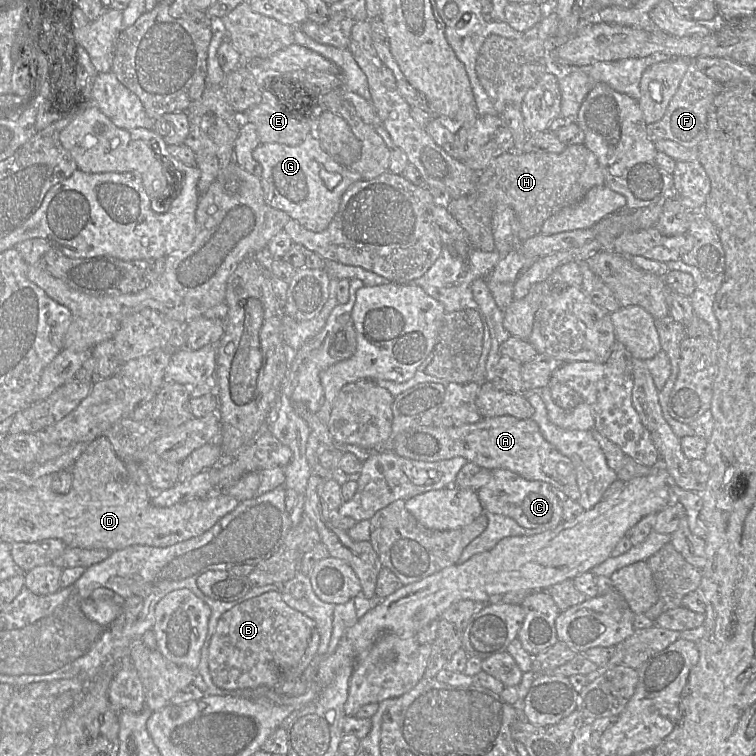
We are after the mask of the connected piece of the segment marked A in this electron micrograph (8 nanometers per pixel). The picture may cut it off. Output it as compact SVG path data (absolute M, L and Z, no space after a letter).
M497 416L454 427L419 426L398 434L392 450L401 457L424 462L463 457L481 469L507 469L526 480L549 483L571 500L580 498L572 462L543 437L532 418Z

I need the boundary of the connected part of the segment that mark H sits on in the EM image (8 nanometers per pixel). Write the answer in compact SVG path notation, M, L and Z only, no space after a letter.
M576 144L567 146L561 153L503 153L479 173L474 193L445 203L449 213L468 233L470 246L481 251L493 252L495 243L492 233L492 216L496 206L503 204L514 210L518 220L517 236L520 242L524 242L541 233L541 227L546 219L564 207L579 202L592 187L603 185L606 185L605 175L595 154L584 144Z

